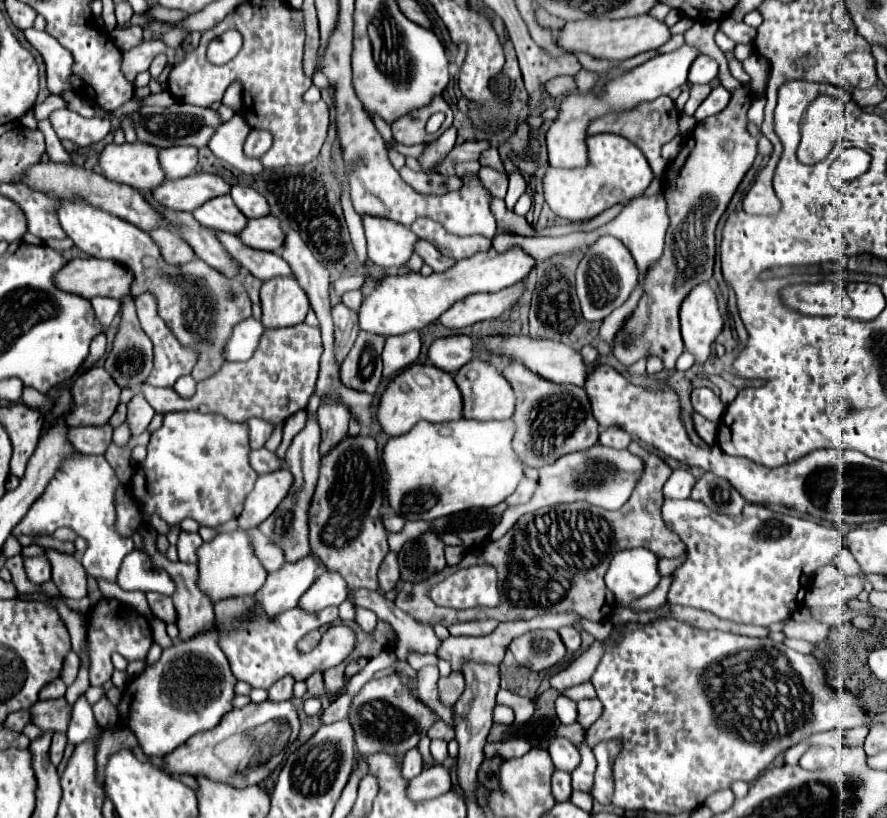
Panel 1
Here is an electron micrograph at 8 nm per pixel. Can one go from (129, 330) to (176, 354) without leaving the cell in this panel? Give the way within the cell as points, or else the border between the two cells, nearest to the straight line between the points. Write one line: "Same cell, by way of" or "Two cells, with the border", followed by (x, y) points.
Two cells, with the border (134, 298), (140, 326), (153, 342), (154, 365), (146, 382)

